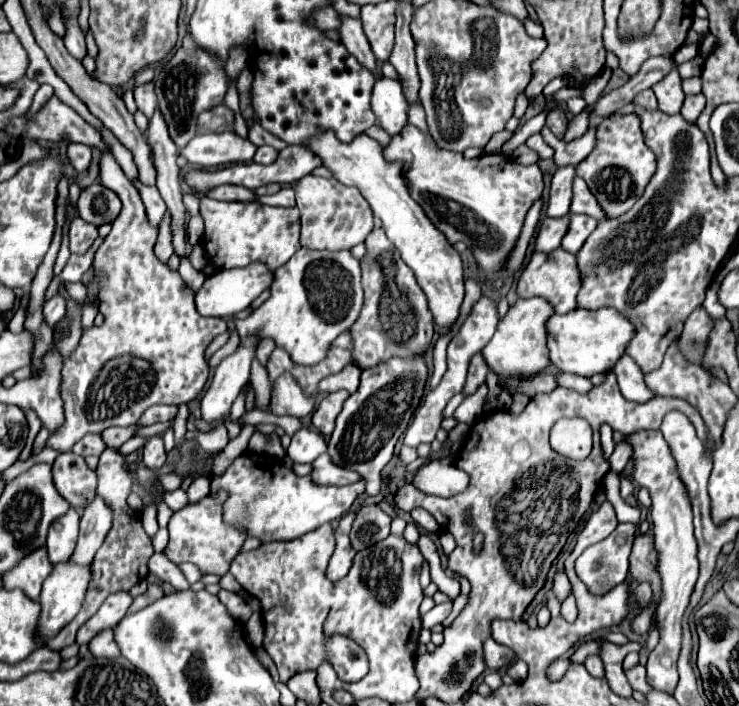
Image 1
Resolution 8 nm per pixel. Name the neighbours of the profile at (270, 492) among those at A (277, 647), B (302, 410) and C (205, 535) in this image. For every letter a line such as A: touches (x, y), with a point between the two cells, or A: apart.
A: touches (296, 537)
B: apart
C: touches (224, 511)

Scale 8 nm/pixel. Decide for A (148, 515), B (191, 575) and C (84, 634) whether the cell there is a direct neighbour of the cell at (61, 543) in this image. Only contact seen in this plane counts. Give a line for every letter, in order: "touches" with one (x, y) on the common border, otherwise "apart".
A: apart
B: apart
C: apart

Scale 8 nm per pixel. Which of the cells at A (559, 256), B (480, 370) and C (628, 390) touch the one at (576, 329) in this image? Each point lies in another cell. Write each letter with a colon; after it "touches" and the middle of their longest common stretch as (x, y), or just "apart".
A: touches (566, 313)
B: apart
C: touches (616, 362)

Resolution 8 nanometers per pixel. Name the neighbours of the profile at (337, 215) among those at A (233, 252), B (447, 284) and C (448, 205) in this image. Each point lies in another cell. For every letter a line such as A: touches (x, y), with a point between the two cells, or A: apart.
A: touches (300, 226)
B: touches (359, 191)
C: apart

